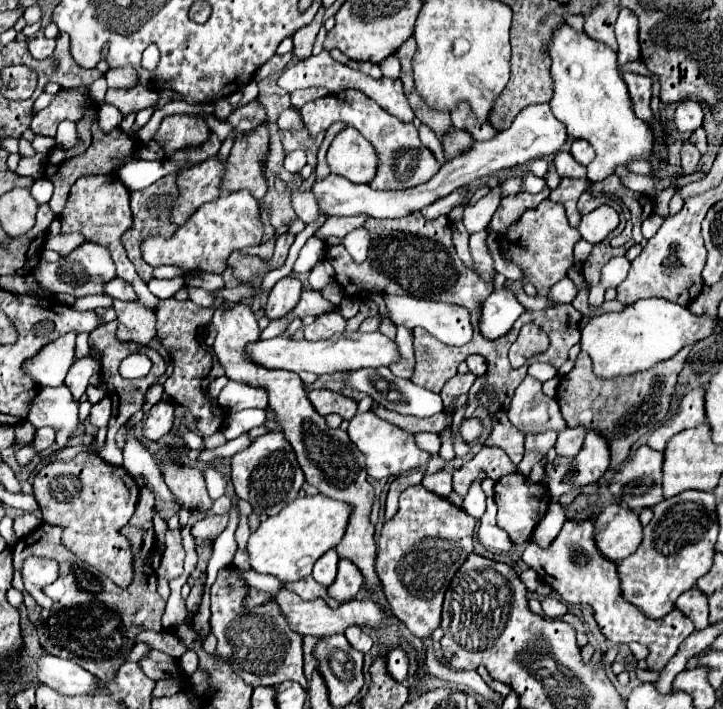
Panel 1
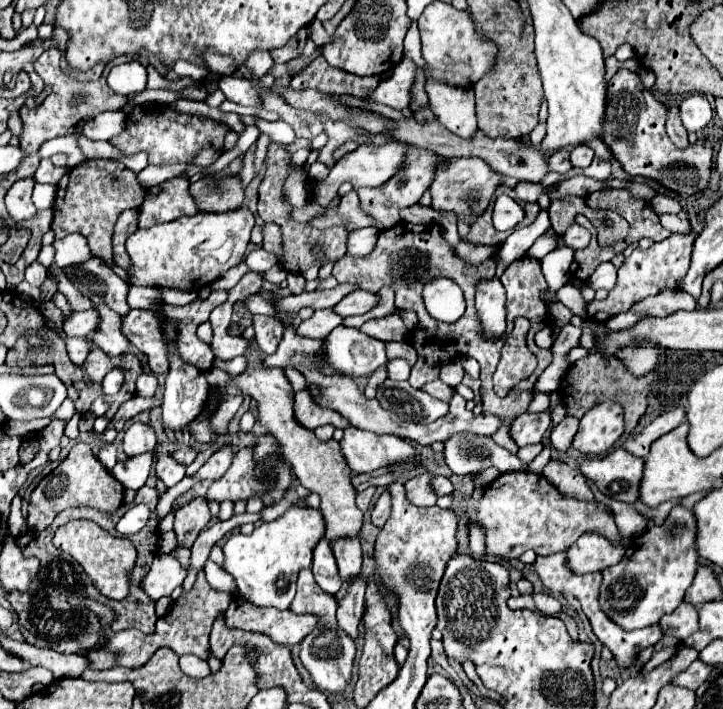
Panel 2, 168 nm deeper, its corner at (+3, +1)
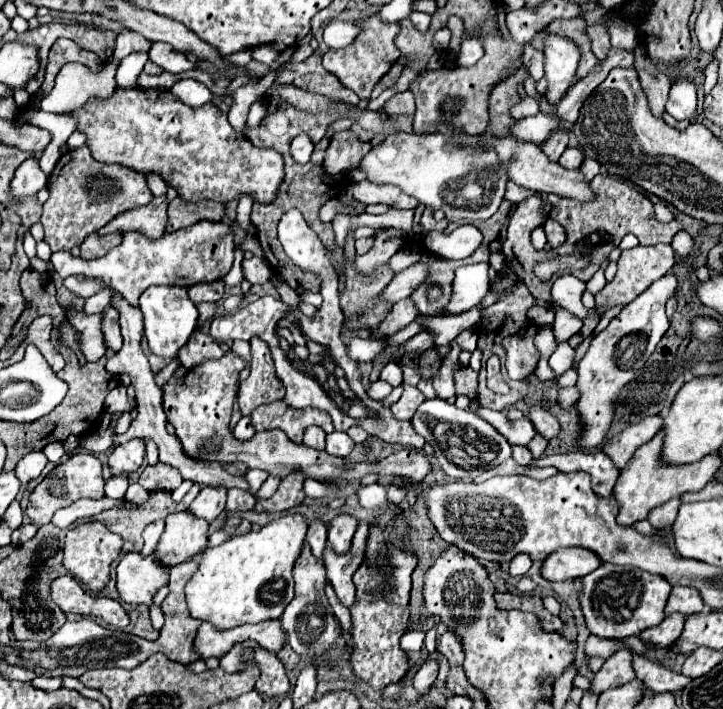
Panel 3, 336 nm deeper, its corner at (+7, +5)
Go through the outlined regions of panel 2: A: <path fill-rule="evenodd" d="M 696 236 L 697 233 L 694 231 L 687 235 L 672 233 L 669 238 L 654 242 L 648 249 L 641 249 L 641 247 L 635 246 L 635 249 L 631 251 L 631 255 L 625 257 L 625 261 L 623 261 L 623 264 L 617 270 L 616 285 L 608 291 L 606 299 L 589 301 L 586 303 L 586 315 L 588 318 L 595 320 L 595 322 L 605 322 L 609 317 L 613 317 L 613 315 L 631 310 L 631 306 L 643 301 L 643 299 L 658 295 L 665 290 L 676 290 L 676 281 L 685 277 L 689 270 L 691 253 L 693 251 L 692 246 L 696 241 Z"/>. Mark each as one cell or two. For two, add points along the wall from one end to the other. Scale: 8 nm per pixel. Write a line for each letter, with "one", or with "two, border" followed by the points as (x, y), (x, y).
A: one

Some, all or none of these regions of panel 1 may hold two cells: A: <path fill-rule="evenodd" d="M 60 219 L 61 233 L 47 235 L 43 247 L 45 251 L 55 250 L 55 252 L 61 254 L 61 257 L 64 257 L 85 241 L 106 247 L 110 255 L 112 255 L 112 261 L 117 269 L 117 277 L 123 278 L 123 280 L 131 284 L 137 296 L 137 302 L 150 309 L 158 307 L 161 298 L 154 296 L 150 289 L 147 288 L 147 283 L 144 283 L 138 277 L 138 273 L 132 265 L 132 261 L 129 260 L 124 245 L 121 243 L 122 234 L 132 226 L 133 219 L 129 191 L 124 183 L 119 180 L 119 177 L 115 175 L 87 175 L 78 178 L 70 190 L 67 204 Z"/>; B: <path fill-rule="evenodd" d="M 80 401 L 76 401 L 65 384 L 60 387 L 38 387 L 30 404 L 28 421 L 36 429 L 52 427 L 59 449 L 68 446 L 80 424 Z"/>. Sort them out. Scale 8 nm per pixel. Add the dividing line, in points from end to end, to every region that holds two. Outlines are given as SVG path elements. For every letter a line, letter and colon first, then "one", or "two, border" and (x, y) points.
A: two, border (61, 233), (77, 232), (85, 240)
B: one

